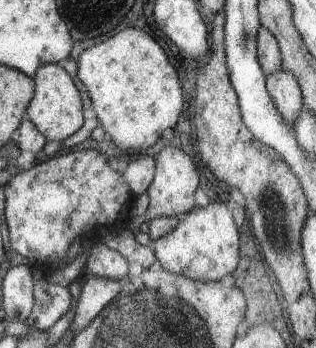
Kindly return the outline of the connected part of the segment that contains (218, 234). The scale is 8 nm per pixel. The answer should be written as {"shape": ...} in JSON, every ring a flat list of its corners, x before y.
{"shape":[[209,203,205,209,196,205,180,219,172,233,153,241,152,249,157,259,156,265,162,269,193,280,216,282,232,273,238,265,240,233,225,203]]}

